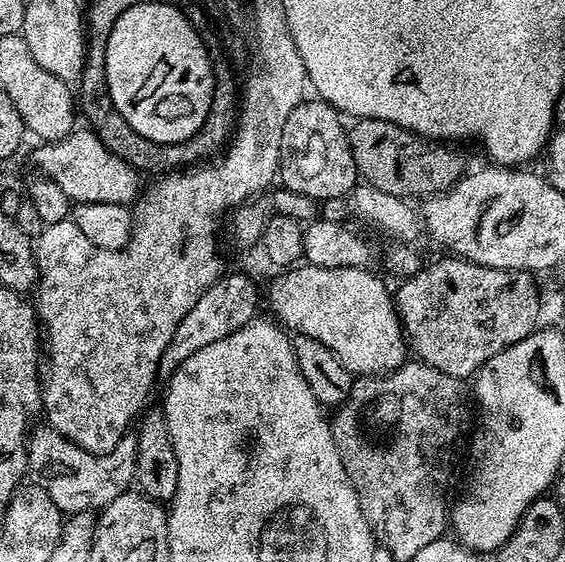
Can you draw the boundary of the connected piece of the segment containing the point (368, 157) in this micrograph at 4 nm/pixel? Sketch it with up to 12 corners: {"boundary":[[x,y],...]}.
{"boundary":[[385,119],[347,129],[360,178],[404,199],[468,172],[450,144]]}

